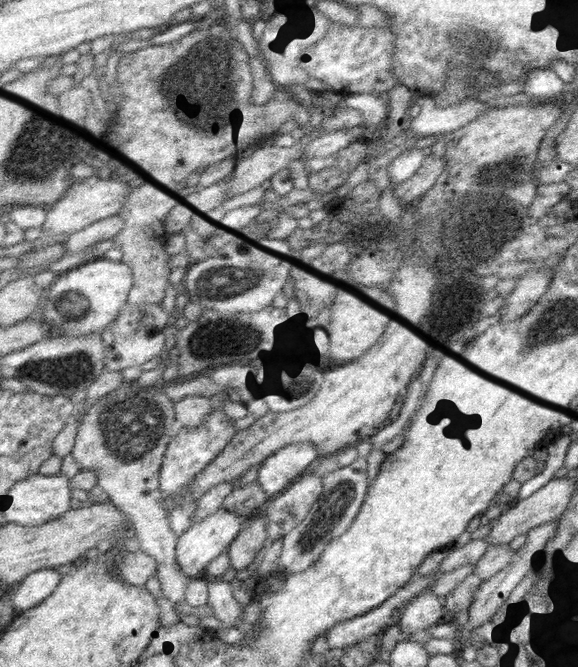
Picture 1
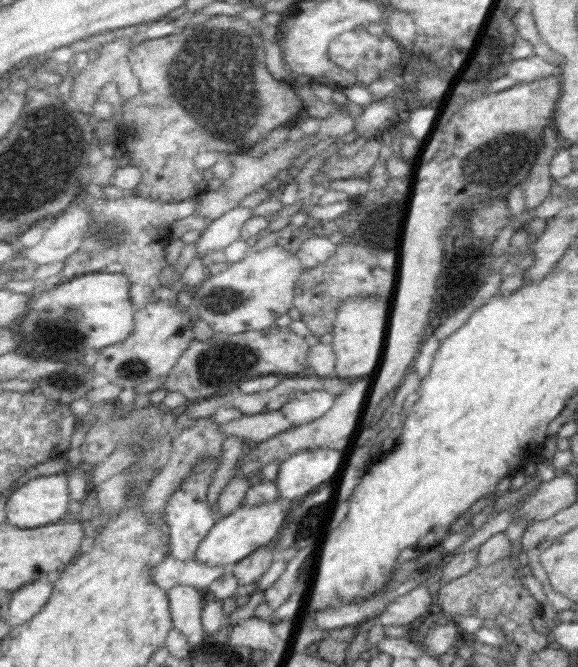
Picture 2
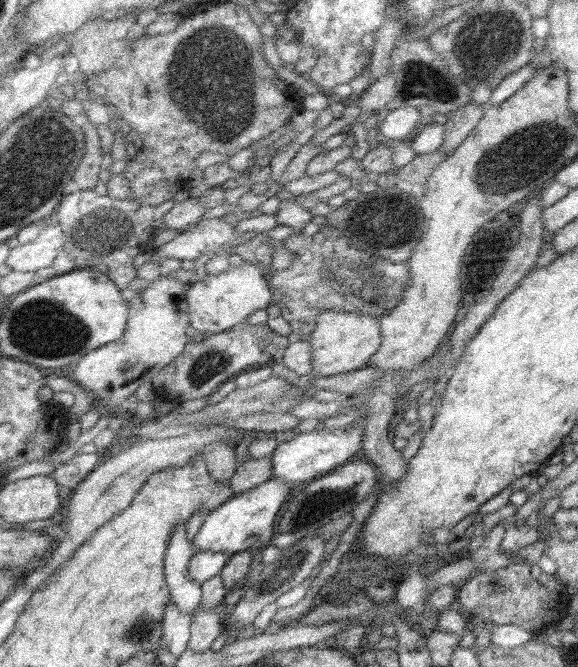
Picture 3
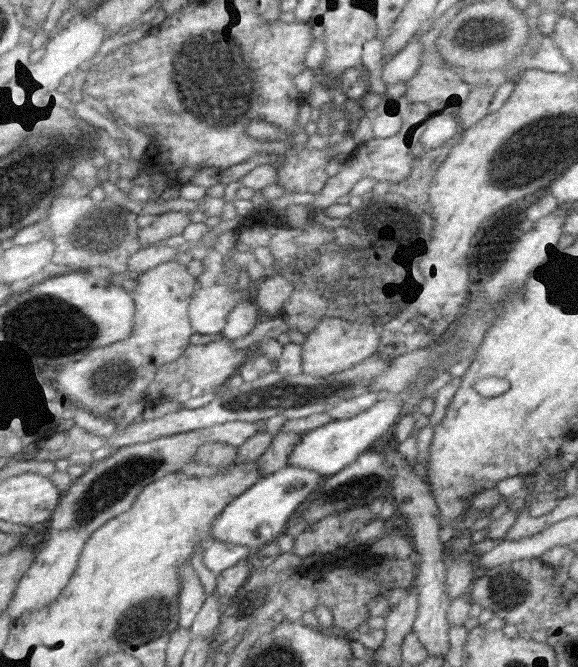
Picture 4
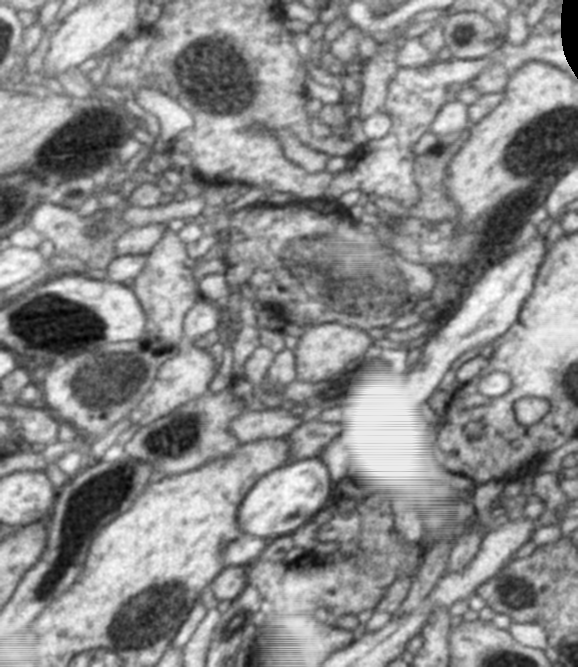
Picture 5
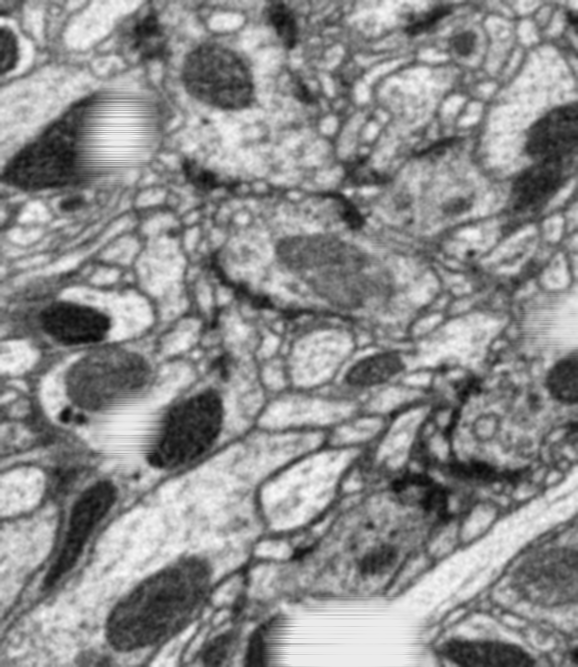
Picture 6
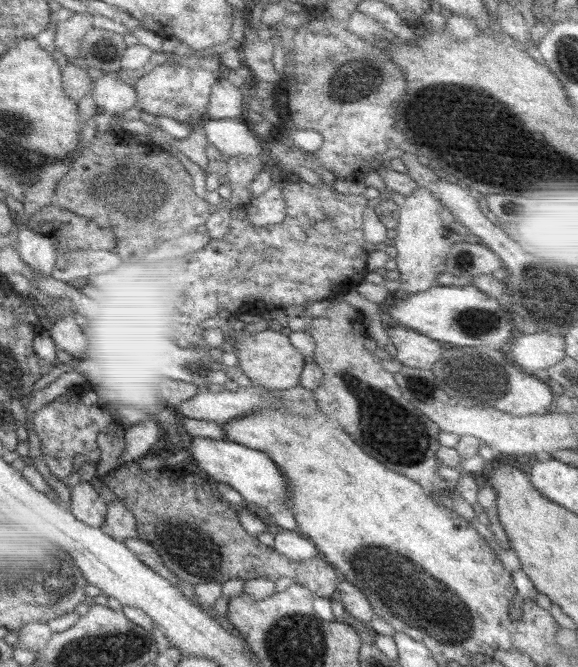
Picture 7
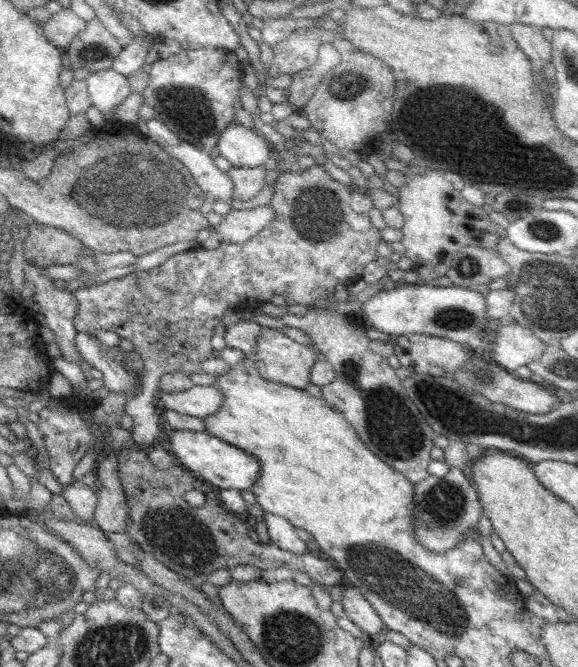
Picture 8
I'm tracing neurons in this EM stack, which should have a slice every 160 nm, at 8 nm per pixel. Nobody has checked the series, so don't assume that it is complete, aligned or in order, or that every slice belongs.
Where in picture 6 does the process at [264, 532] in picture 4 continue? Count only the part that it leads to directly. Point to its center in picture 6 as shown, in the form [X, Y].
[299, 495]

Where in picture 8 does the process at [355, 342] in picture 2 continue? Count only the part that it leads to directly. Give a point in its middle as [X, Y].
[278, 359]

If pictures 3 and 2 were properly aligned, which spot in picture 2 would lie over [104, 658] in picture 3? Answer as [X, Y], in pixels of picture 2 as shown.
[115, 662]

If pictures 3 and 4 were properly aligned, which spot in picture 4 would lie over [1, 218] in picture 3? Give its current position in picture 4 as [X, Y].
[1, 218]

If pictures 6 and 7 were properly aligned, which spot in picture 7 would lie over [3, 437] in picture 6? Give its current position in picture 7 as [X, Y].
[574, 437]

